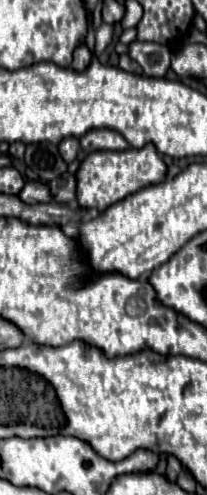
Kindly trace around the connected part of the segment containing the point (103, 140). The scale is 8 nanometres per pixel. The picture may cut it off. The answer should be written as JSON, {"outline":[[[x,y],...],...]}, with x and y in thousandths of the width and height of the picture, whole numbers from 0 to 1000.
{"outline":[[[444,261],[415,273],[386,277],[386,297],[435,309],[473,301],[531,301],[531,305],[599,305],[618,301],[609,281],[541,261]]]}

